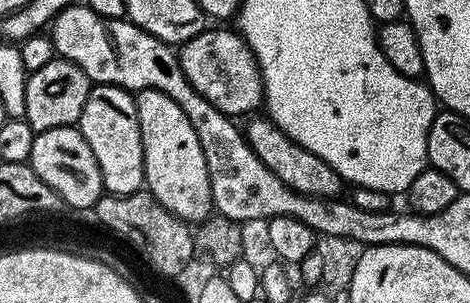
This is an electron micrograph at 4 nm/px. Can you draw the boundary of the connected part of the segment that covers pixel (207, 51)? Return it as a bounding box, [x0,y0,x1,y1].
[178,28,264,116]

